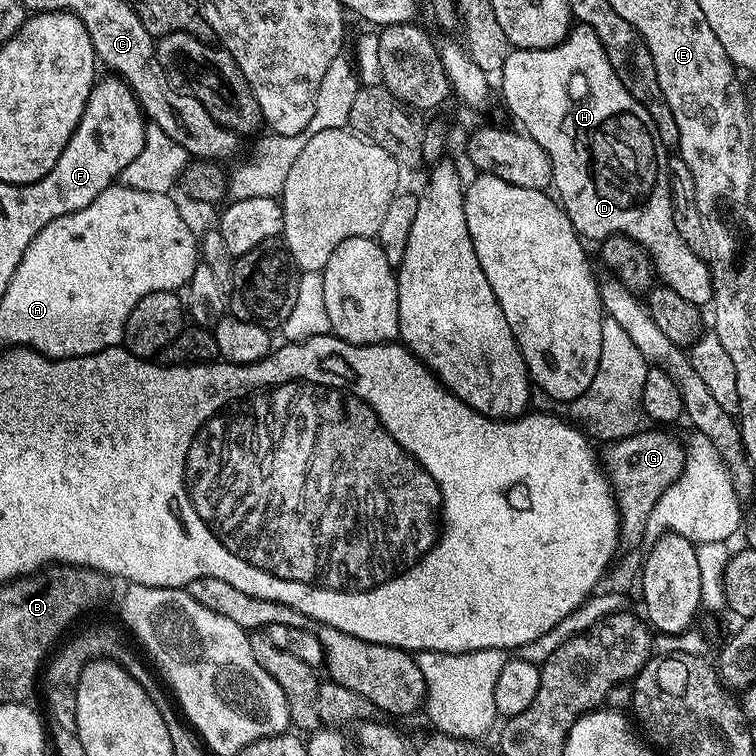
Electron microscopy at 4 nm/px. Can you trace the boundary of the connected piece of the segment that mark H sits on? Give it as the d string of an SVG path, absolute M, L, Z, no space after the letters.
M577 23L564 40L552 48L522 48L513 51L506 58L504 69L498 73L498 80L505 106L516 115L517 122L524 127L521 129L531 140L538 142L538 146L542 146L542 150L548 155L552 167L551 187L557 197L570 190L586 188L648 188L648 172L656 172L656 156L648 156L648 148L662 146L662 138L658 138L658 130L654 130L654 122L647 110L632 97L626 86L622 86L622 82L618 82L618 74L614 74L614 66L610 66L602 42L598 42L598 34L594 34L594 30L590 30L585 24Z

